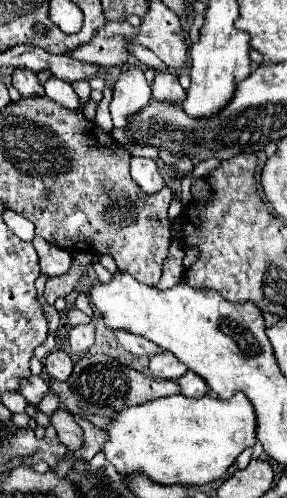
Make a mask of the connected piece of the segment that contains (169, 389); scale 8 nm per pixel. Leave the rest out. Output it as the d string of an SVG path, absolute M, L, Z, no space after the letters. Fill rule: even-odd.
M85 355L85 357L81 357L81 365L77 363L73 375L67 381L55 381L53 379L49 383L49 387L55 395L59 395L63 407L71 415L79 415L99 429L109 425L109 419L115 411L179 393L177 381L163 381L163 379L147 377L143 373L133 371L131 367L117 363L109 355ZM77 371L81 371L81 373L77 373Z

